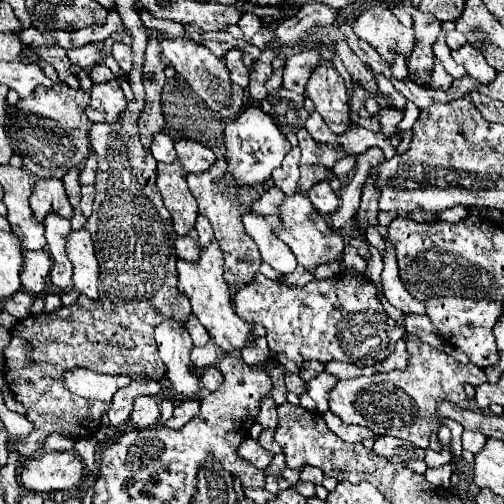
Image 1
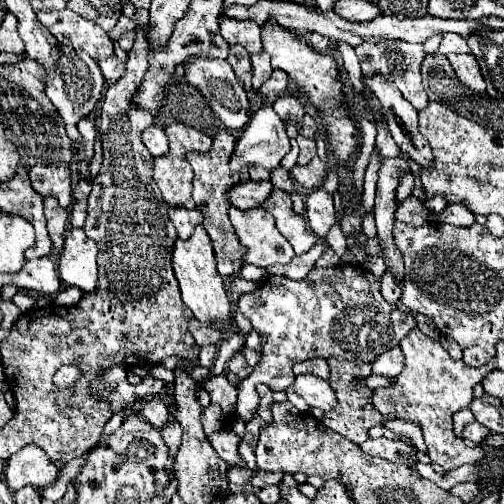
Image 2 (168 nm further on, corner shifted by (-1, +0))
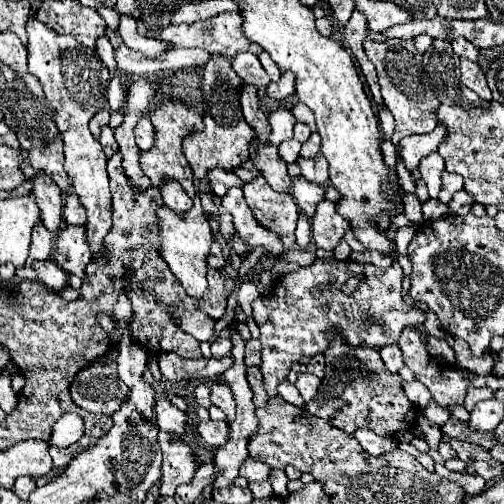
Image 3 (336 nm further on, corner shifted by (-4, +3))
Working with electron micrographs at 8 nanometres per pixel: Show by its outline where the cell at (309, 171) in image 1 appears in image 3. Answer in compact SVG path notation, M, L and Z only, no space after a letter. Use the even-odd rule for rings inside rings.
M322 154L314 156L314 158L300 158L298 160L300 168L302 168L302 176L312 182L312 184L318 184L318 186L326 186L328 184L328 162Z

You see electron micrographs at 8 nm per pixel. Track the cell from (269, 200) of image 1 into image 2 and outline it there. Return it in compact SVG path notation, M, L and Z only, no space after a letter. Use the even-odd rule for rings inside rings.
M249 181L249 183L235 185L227 193L227 197L239 209L255 209L263 201L267 201L267 197L269 197L271 191L273 191L271 181Z

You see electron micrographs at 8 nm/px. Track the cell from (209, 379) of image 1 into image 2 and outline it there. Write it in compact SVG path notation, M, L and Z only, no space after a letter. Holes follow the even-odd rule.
M225 373L221 375L211 375L205 379L203 383L205 391L211 397L211 403L221 405L223 411L227 413L235 413L235 401L237 401L237 389L227 381Z

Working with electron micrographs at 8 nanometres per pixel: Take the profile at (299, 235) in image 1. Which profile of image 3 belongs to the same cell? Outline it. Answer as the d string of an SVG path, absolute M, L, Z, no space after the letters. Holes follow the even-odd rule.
M262 176L246 182L242 190L260 226L276 232L278 238L284 242L284 248L290 248L294 244L294 230L298 222L296 200L288 194L274 192Z

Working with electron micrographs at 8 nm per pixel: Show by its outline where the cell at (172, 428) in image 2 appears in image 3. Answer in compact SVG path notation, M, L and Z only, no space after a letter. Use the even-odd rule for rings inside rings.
M160 432L158 444L164 454L162 460L162 496L174 496L178 484L190 482L198 470L198 462L194 458L194 450L184 440L172 440L170 434Z

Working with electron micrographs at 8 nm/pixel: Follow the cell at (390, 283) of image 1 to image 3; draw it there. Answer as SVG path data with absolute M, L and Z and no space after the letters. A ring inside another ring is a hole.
M436 126L432 132L428 134L418 134L418 136L408 136L404 140L400 140L400 144L396 146L396 150L400 152L404 164L408 170L418 168L420 160L432 152L438 150L440 142L444 142L444 138L448 136L446 126Z

